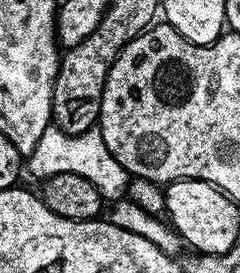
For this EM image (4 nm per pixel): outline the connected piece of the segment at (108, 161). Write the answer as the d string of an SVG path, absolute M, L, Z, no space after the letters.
M50 126L38 138L34 150L26 157L26 168L39 178L47 178L54 174L82 174L99 190L105 201L115 202L127 193L130 177L128 171L110 154L106 142L99 131L83 132L77 136L67 136L62 130Z

